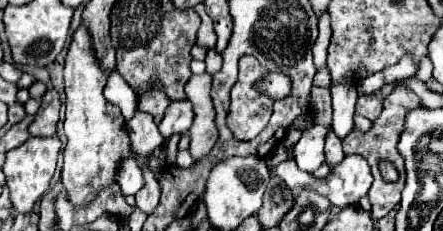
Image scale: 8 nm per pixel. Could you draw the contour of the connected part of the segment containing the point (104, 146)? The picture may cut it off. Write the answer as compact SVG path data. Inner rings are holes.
M80 25L68 47L66 67L64 67L64 85L66 85L66 119L64 133L68 143L64 147L64 165L62 165L62 183L66 187L68 199L80 207L90 203L98 189L108 187L114 181L116 169L130 155L128 151L116 149L120 145L120 131L124 117L116 105L106 101L104 85L110 71L104 71L96 59L92 37L84 25Z

